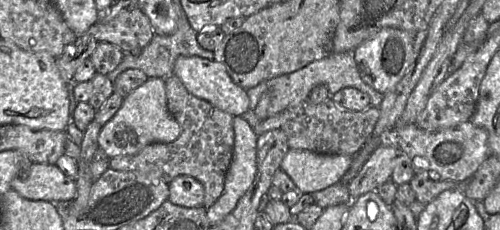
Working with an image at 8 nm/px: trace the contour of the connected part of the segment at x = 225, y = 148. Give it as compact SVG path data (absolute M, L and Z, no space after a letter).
M174 74L165 79L167 107L181 127L180 136L170 143L153 143L134 155L117 156L109 160L109 167L156 177L169 184L175 177L188 175L204 187L204 208L209 208L222 195L225 177L234 149L233 116L200 99L185 88Z

